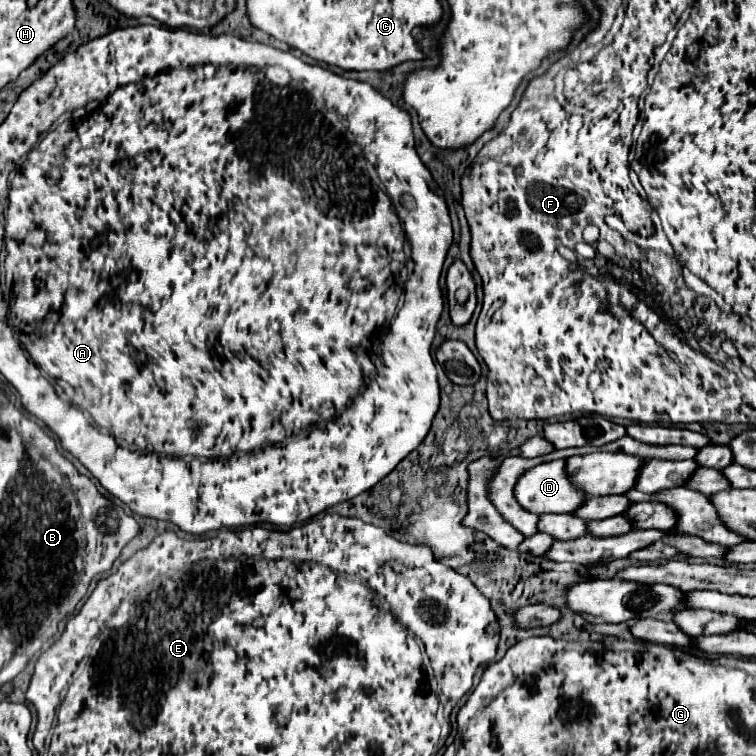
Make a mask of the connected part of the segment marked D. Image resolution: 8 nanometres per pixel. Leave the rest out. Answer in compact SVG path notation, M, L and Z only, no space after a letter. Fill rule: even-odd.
M564 460L540 464L520 476L516 484L516 498L526 510L536 514L574 514L586 502L586 494L572 484Z

